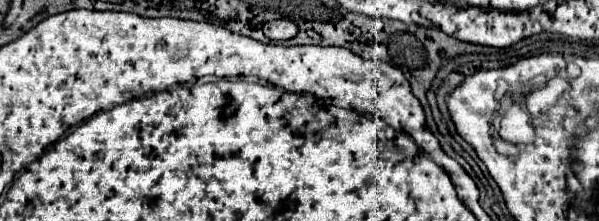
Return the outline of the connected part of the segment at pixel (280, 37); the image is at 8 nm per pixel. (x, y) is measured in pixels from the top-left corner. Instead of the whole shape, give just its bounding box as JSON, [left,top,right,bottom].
[263,20,297,42]

